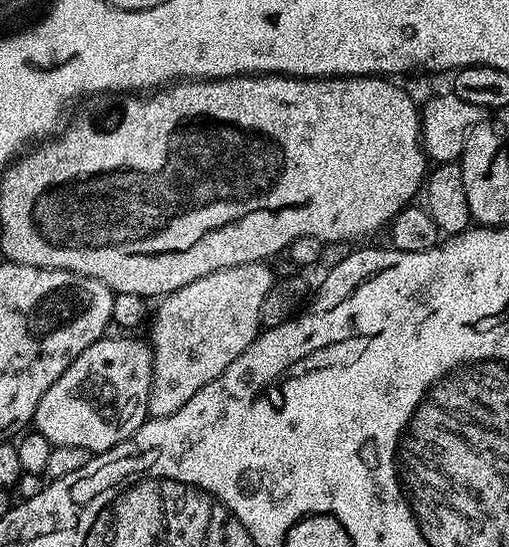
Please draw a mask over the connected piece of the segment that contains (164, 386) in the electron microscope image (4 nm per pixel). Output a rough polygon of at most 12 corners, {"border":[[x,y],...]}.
{"border":[[267,263],[195,280],[150,320],[153,417],[253,344]]}

